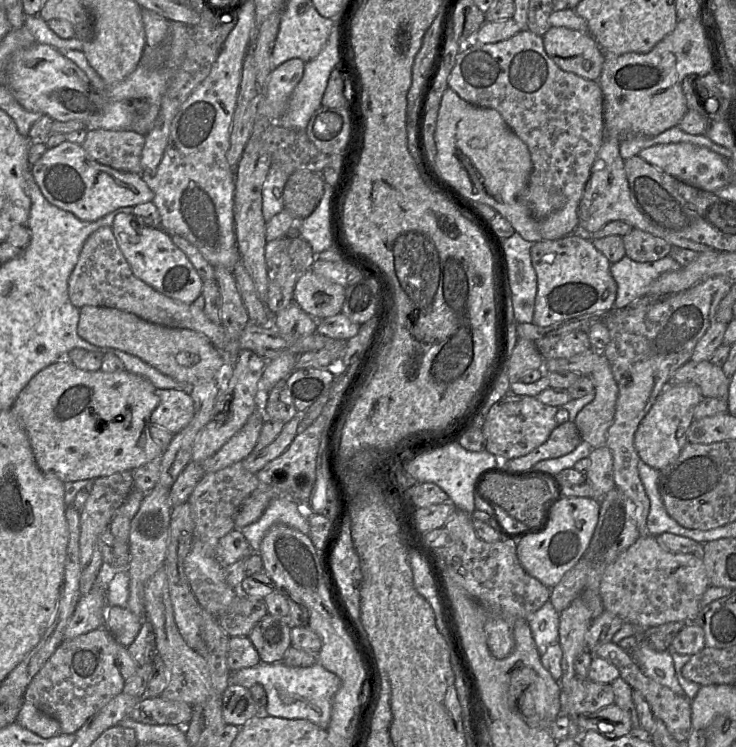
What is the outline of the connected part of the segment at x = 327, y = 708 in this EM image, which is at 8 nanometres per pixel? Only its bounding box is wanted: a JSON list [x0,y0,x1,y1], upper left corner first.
[230,662,341,730]

